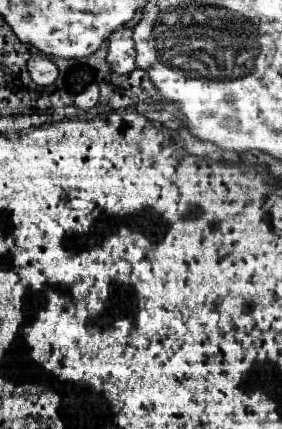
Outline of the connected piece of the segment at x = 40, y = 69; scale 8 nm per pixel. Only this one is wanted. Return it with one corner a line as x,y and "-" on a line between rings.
44,55
28,59
28,73
36,85
52,85
58,77
58,67

